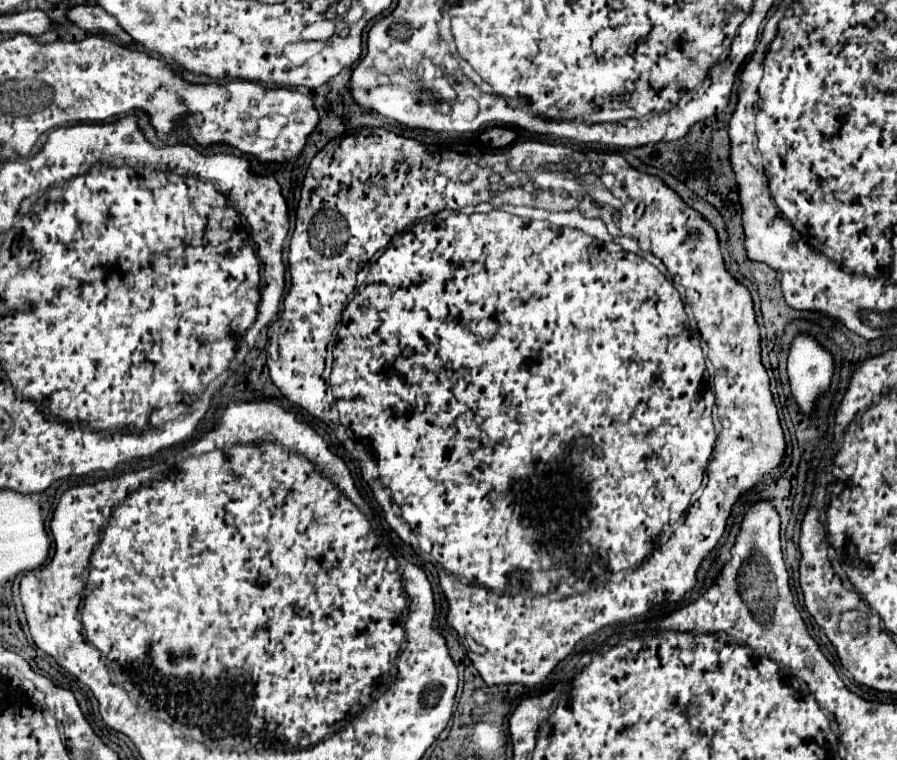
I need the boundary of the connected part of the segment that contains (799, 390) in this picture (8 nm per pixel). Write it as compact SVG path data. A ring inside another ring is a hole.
M798 335L788 357L788 377L792 395L802 413L810 413L816 399L828 389L834 363L828 351L808 335Z

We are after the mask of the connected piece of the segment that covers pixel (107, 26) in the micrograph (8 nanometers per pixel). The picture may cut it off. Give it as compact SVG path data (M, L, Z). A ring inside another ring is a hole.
M76 5L72 9L66 11L68 21L76 23L80 29L90 31L90 33L108 33L112 37L116 37L122 43L130 43L130 35L122 31L122 27L116 23L116 19L112 19L112 15L108 15L104 9L90 7L90 5Z

